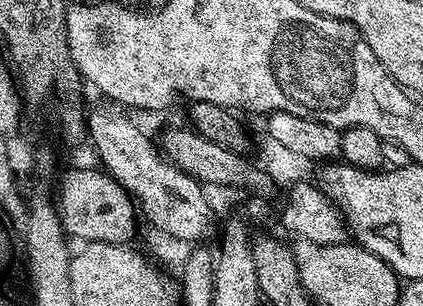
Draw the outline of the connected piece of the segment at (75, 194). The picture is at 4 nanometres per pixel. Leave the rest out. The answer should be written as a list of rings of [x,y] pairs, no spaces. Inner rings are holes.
[[[103,169],[68,170],[60,182],[58,197],[60,222],[64,225],[65,235],[85,242],[123,242],[133,241],[136,234],[138,206],[126,187]]]

